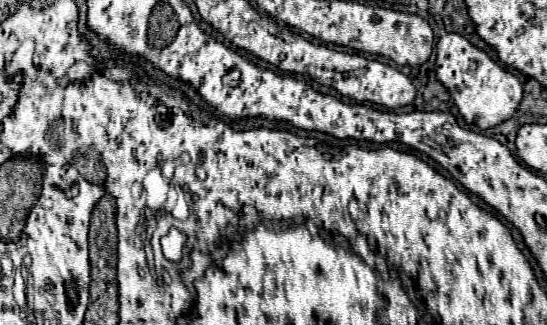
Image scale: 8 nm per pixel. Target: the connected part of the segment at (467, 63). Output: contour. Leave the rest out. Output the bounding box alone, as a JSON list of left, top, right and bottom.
[435,34,523,130]

